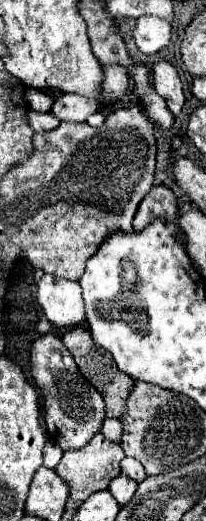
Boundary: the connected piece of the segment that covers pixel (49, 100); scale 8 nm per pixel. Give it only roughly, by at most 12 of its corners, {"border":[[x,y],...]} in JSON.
{"border":[[26,88],[26,102],[32,110],[50,110],[54,98],[40,88]]}

